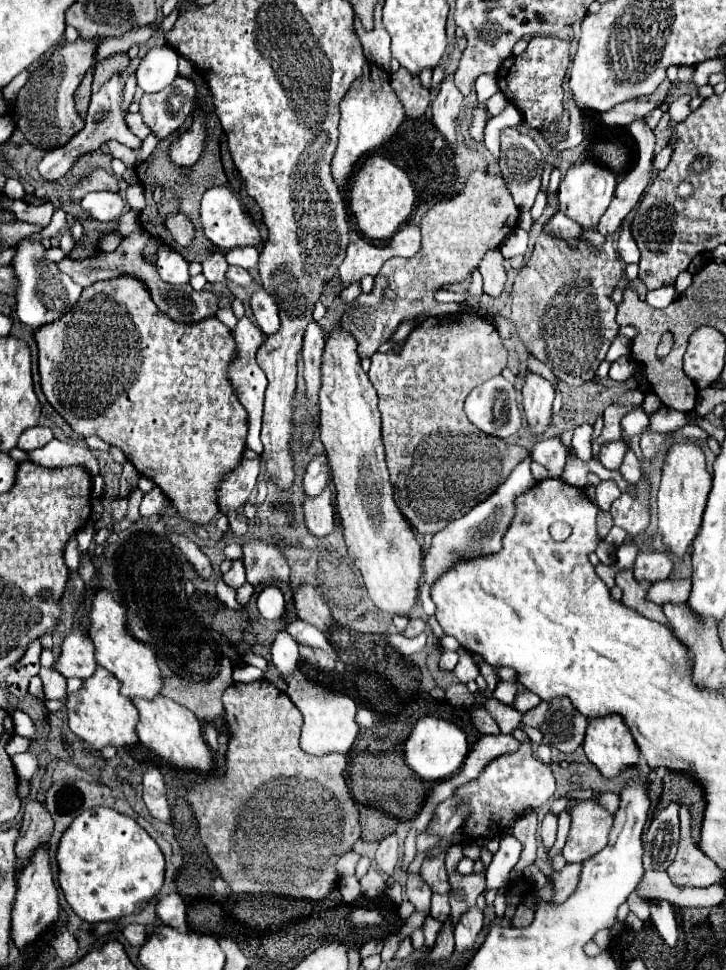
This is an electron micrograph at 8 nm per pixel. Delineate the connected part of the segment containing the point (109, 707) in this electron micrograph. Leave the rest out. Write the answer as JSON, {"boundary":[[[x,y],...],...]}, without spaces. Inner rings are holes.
{"boundary":[[[98,667],[98,671],[84,681],[84,687],[68,695],[66,709],[68,709],[68,725],[74,735],[78,735],[82,741],[90,743],[94,749],[102,749],[106,745],[112,745],[116,749],[132,747],[138,743],[136,735],[136,723],[138,723],[138,709],[134,703],[120,695],[120,681],[110,675],[104,667]]]}

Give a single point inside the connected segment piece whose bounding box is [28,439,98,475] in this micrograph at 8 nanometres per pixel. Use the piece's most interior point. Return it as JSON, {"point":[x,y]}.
{"point":[56,454]}

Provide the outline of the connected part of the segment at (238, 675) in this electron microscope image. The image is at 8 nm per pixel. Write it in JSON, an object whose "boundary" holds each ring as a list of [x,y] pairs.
{"boundary":[[[248,664],[237,667],[234,669],[234,682],[247,684],[261,679],[261,677],[257,677],[256,671],[254,666]]]}

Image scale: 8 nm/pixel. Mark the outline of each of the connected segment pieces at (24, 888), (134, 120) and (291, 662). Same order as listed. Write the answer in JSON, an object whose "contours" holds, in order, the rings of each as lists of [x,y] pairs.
{"contours":[[[[48,843],[38,845],[34,855],[26,861],[24,869],[18,877],[18,899],[14,903],[14,915],[12,915],[12,939],[16,947],[26,947],[36,941],[36,937],[48,929],[56,917],[58,917],[58,887],[52,877],[52,865],[50,865],[50,847]]],[[[128,113],[126,115],[126,125],[140,139],[146,139],[150,135],[150,127],[142,121],[142,115],[140,113]]],[[[280,631],[274,641],[274,665],[278,673],[292,675],[298,669],[298,663],[300,663],[298,643],[286,631]]]]}

